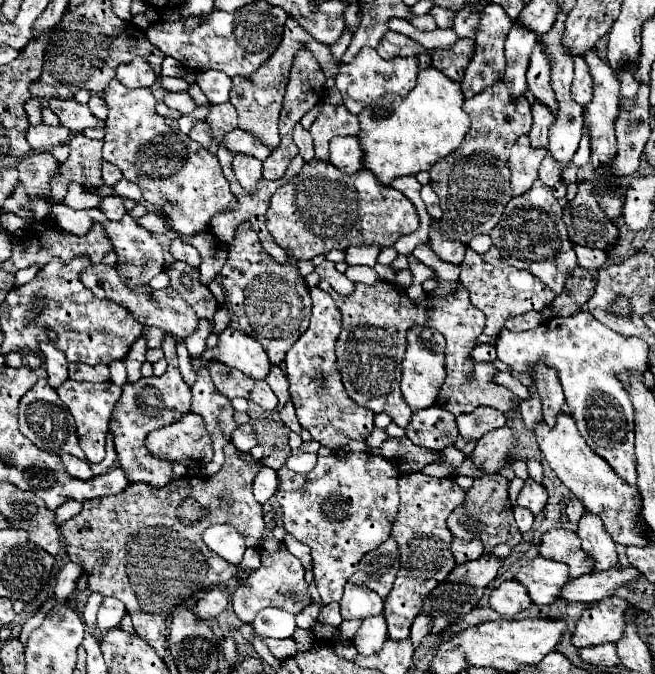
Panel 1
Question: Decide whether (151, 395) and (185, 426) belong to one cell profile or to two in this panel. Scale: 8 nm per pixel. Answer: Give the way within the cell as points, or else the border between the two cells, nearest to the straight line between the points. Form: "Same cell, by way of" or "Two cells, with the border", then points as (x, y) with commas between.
Two cells, with the border (145, 443), (145, 438), (149, 432), (163, 428), (167, 424), (172, 424), (175, 420), (178, 420), (178, 417), (190, 413)

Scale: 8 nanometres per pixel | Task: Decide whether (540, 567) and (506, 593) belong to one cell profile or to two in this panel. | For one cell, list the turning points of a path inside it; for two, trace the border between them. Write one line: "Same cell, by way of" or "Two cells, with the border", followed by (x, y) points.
Two cells, with the border (515, 579), (521, 582), (521, 584), (524, 584), (525, 588), (528, 588), (529, 596), (531, 597), (531, 600), (534, 603)

